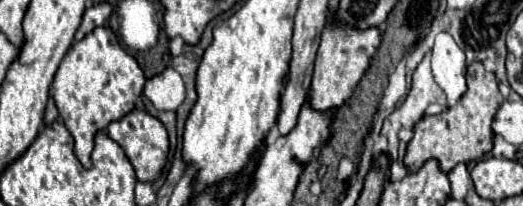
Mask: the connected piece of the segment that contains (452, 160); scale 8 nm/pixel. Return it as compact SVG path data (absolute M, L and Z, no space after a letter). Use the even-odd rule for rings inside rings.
M473 61L469 65L467 73L467 91L459 99L459 103L439 115L423 117L415 125L415 135L407 145L407 155L405 155L405 167L415 173L421 169L421 165L429 159L437 159L441 163L441 171L449 173L457 163L467 163L467 161L477 161L485 157L493 149L493 117L497 109L503 103L503 95L499 91L495 73L487 71L483 63Z

